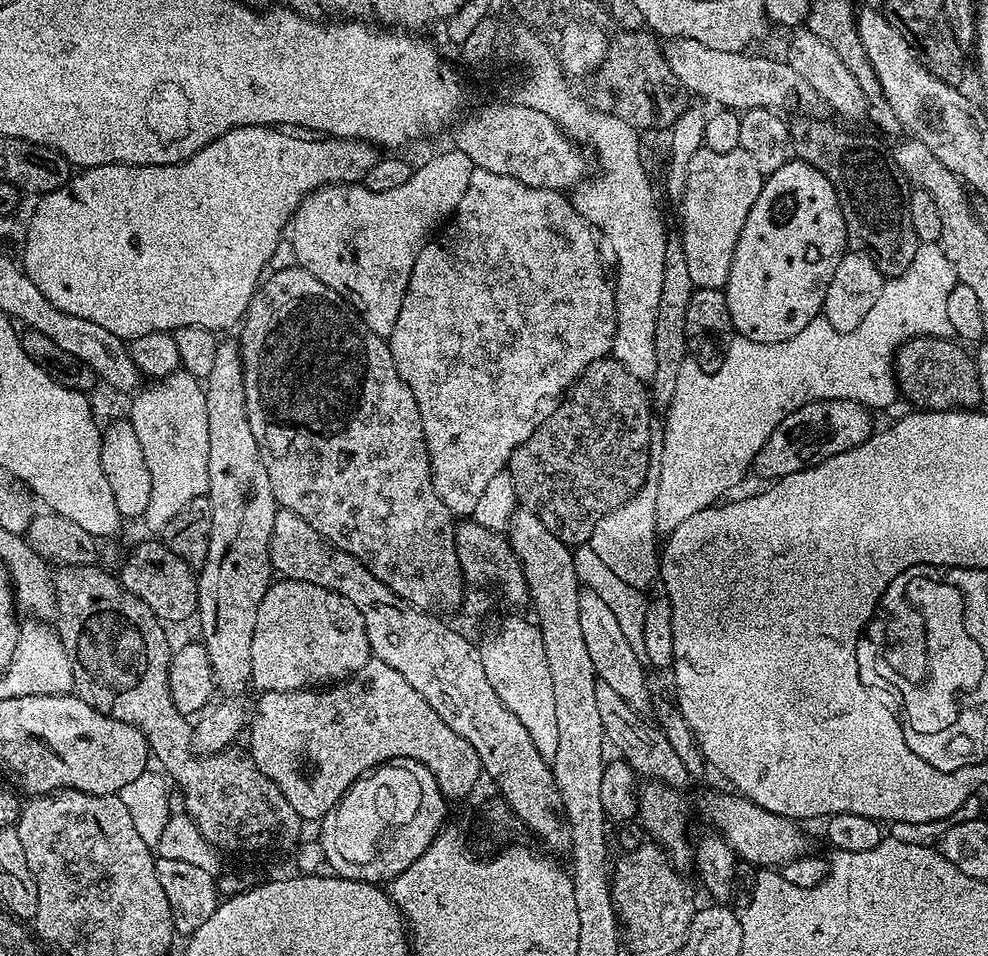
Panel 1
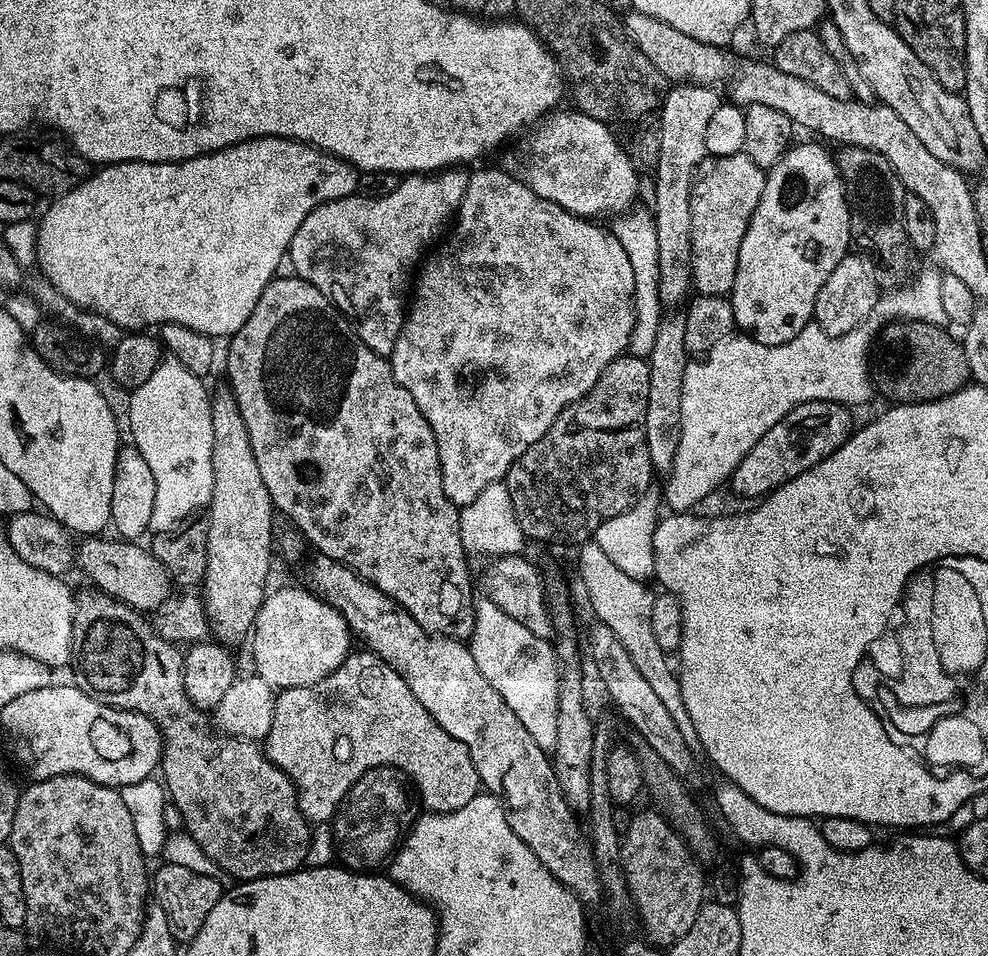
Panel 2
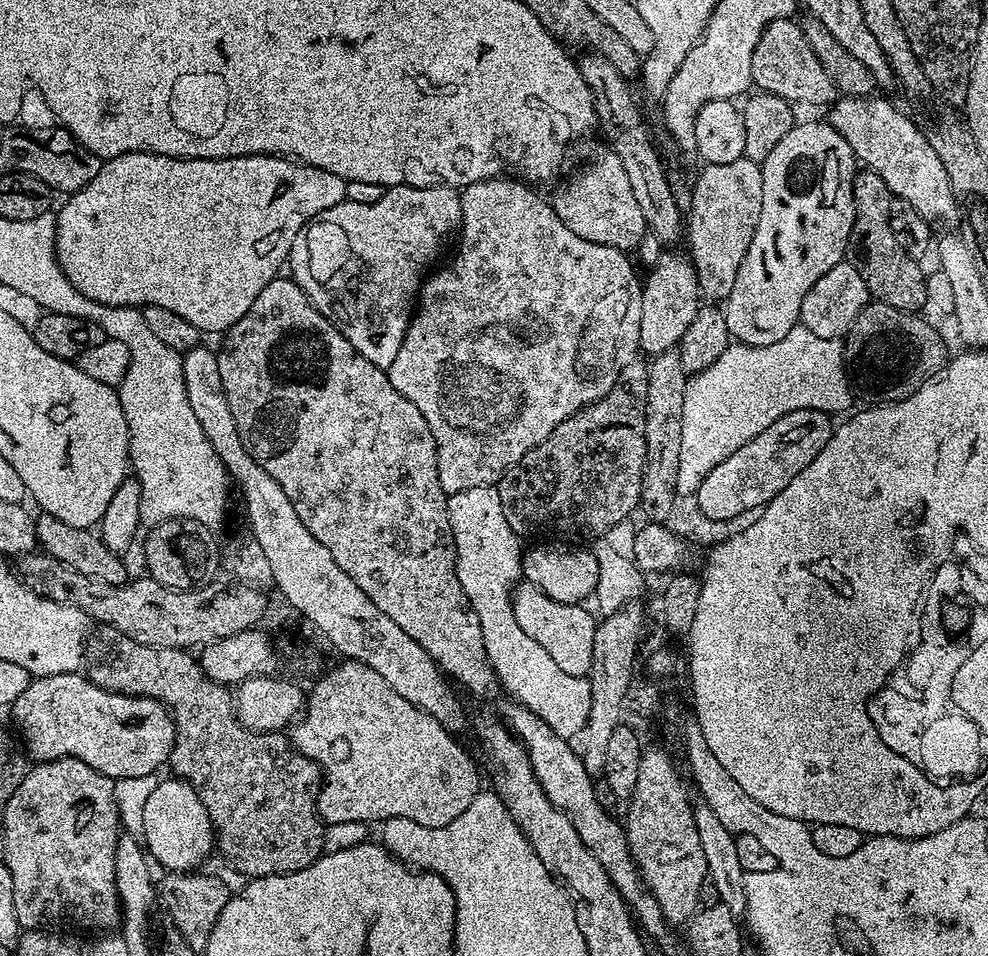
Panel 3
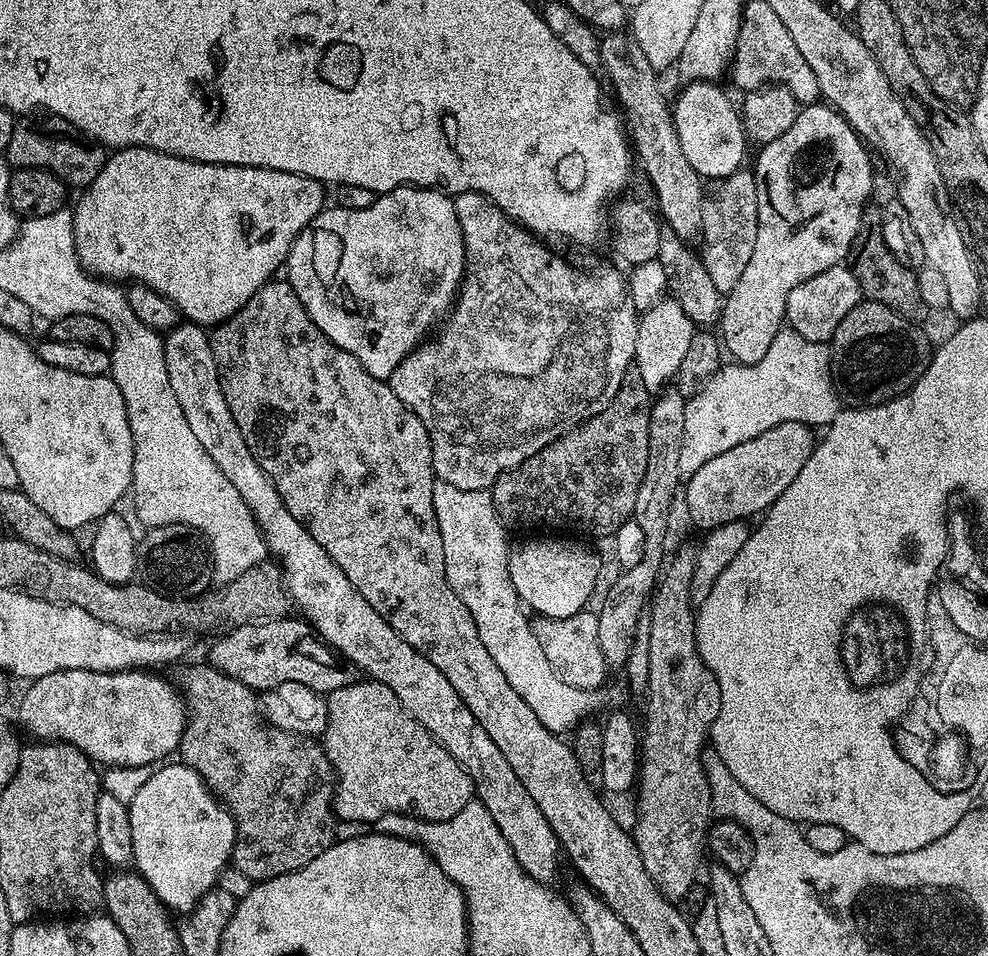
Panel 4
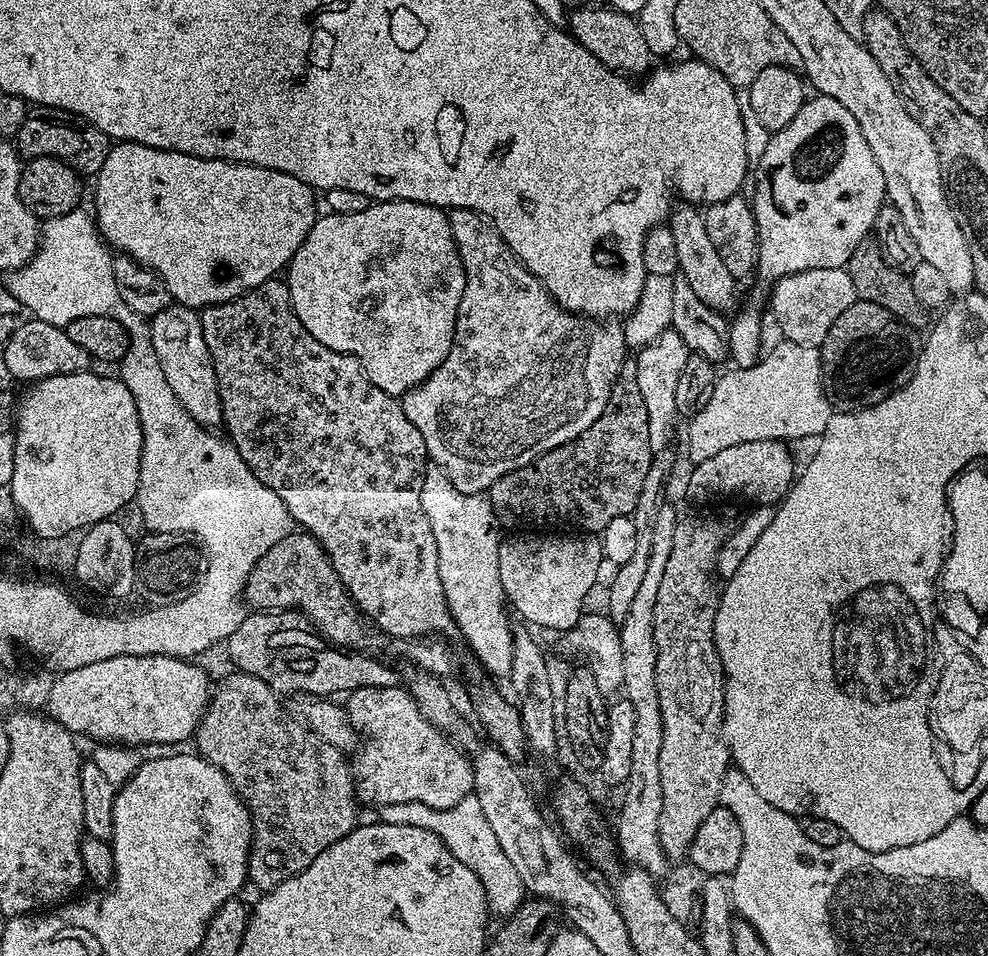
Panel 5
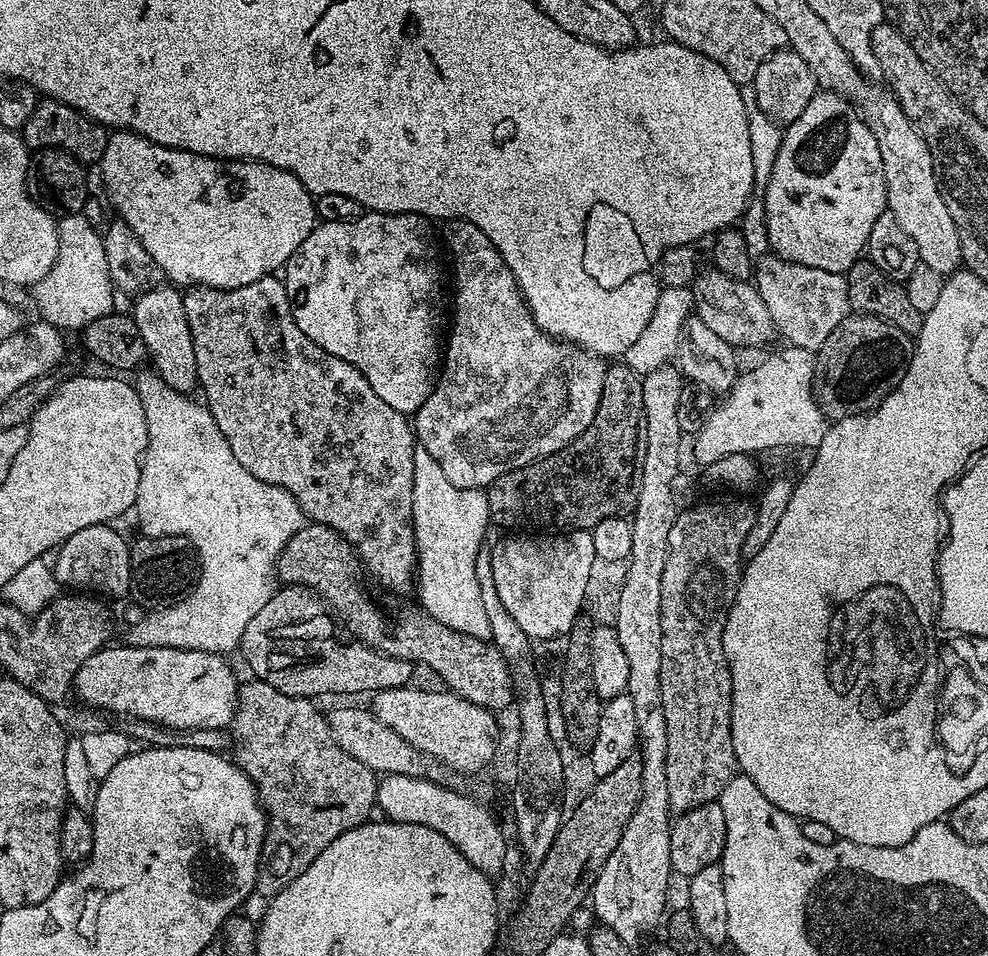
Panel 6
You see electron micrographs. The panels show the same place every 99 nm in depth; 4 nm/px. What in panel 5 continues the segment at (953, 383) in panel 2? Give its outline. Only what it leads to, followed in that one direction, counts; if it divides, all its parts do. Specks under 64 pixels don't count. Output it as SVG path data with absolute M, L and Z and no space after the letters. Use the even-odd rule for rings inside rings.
M857 299L850 306L850 310L846 310L846 314L842 314L835 320L834 326L830 326L830 334L826 334L823 344L820 345L820 369L824 375L824 392L828 395L828 401L832 403L836 412L857 412L859 408L869 408L878 402L882 402L882 398L886 398L891 392L897 392L899 388L904 388L906 382L910 382L910 378L916 373L918 366L918 358L920 357L920 349L922 347L922 336L917 329L910 327L909 324L902 323L898 317L890 315L882 306L878 306L874 302L866 302Z

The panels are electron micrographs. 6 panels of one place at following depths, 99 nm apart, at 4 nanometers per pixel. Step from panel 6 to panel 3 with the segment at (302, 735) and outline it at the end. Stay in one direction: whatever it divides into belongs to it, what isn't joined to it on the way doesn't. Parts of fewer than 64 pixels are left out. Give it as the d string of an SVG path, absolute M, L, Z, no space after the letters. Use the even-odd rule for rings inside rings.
M100 626L95 629L94 634L89 635L85 643L82 668L88 680L97 684L99 688L105 688L111 692L126 694L127 696L145 696L163 704L172 713L172 721L176 727L176 745L172 747L172 752L168 756L168 764L170 769L172 768L171 775L185 780L196 791L198 798L202 800L202 806L206 806L208 811L208 817L212 823L212 831L214 833L214 844L218 849L219 855L223 856L229 864L233 864L242 875L249 878L281 876L287 872L302 870L320 859L325 851L324 831L326 831L325 825L316 812L316 796L320 792L322 783L320 767L310 758L303 756L296 748L293 748L291 739L283 731L254 732L244 728L240 724L239 718L236 716L236 710L233 707L233 693L225 685L214 682L209 676L205 676L204 671L200 669L199 659L191 651L182 648L148 648L144 644L134 642L129 636L122 634L116 628Z

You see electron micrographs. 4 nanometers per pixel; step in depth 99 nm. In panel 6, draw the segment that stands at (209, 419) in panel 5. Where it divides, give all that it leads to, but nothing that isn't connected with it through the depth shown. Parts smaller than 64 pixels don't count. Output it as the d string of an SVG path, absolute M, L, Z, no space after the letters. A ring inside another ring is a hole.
M161 286L135 297L130 315L136 321L151 367L176 392L192 394L198 388L198 362L194 358L194 338L186 322L184 297L175 287Z

